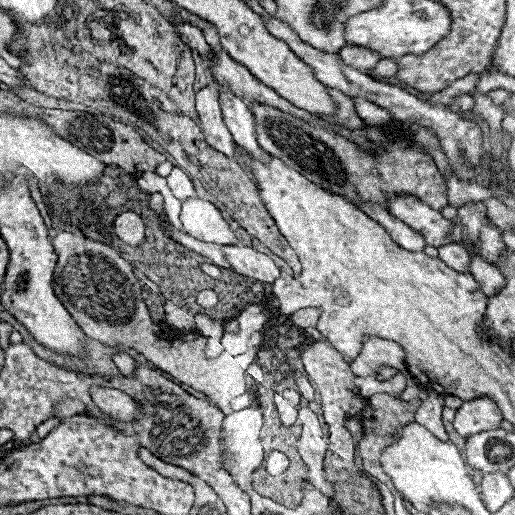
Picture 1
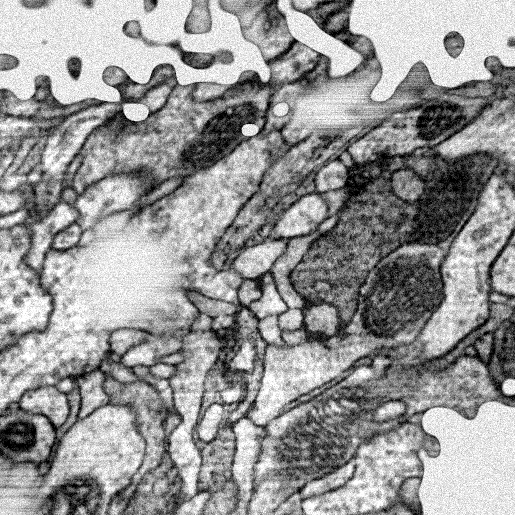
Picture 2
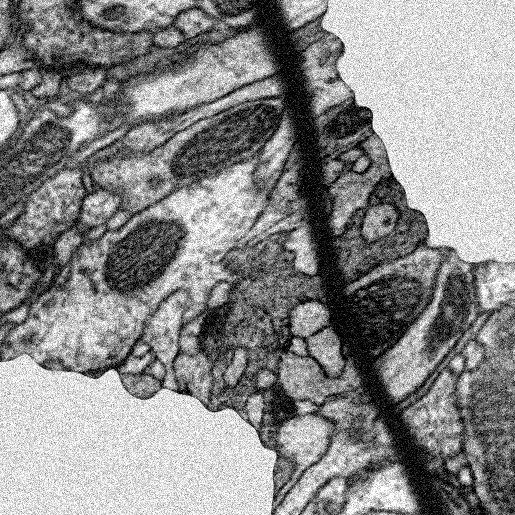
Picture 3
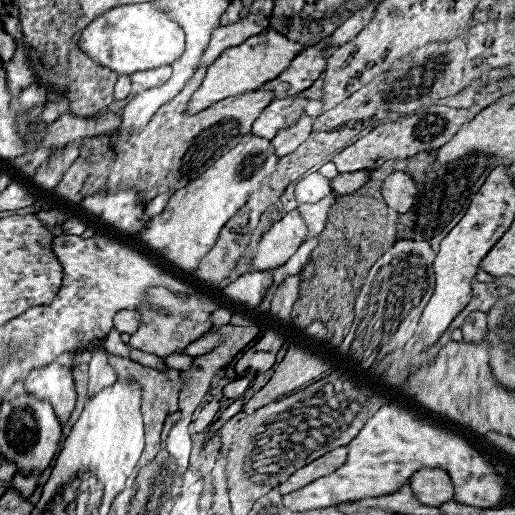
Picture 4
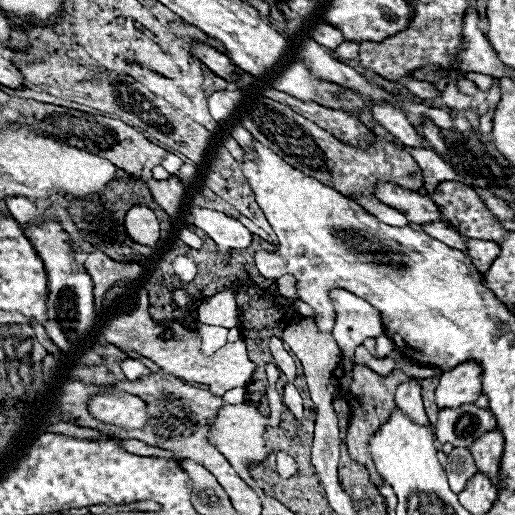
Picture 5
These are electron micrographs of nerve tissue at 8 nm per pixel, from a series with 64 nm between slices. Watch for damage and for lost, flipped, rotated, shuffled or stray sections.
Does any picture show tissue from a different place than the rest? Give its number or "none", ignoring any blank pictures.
none

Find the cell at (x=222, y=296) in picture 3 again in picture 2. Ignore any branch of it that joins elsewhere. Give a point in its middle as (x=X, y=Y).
(x=215, y=308)

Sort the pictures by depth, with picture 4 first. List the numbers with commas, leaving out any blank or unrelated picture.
4, 2, 1, 5, 3

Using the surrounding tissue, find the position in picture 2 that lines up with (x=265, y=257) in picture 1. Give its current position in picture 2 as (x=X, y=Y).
(x=254, y=247)

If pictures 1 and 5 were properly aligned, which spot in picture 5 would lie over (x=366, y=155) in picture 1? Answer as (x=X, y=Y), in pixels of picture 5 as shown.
(x=338, y=136)

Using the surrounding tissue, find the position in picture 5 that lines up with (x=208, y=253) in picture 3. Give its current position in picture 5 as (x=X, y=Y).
(x=298, y=245)

